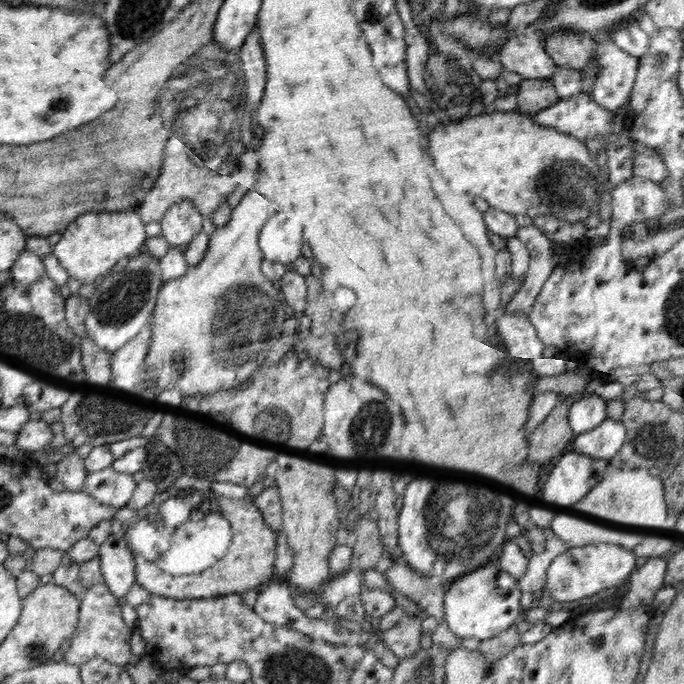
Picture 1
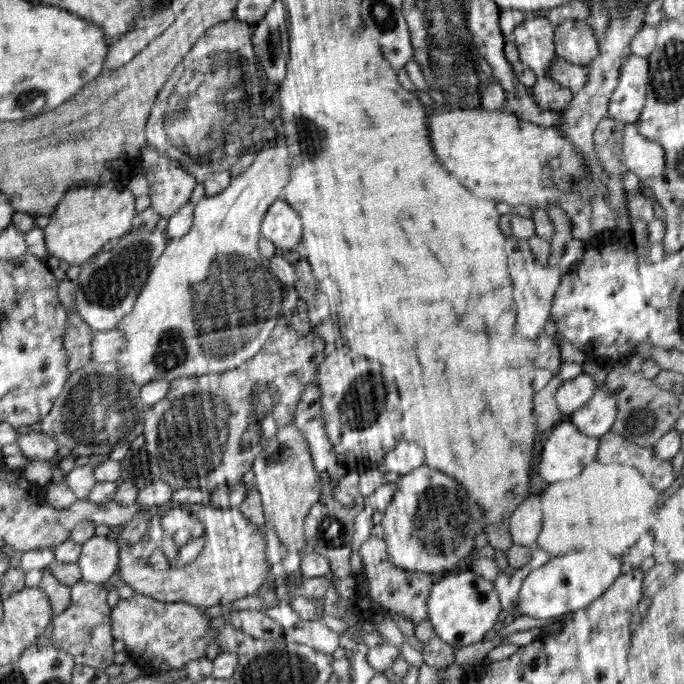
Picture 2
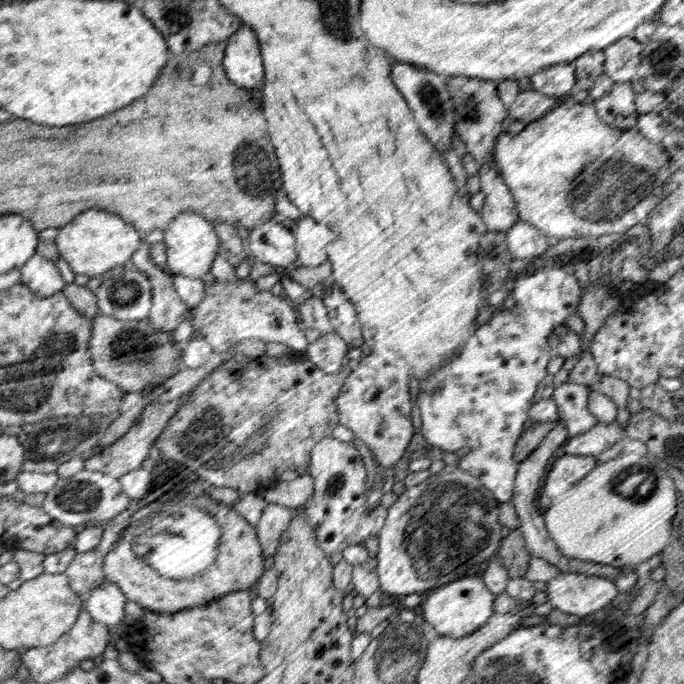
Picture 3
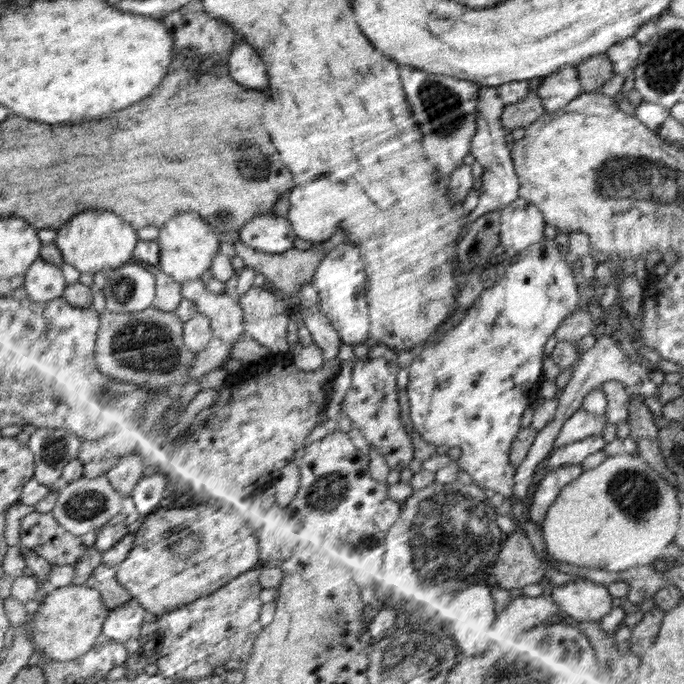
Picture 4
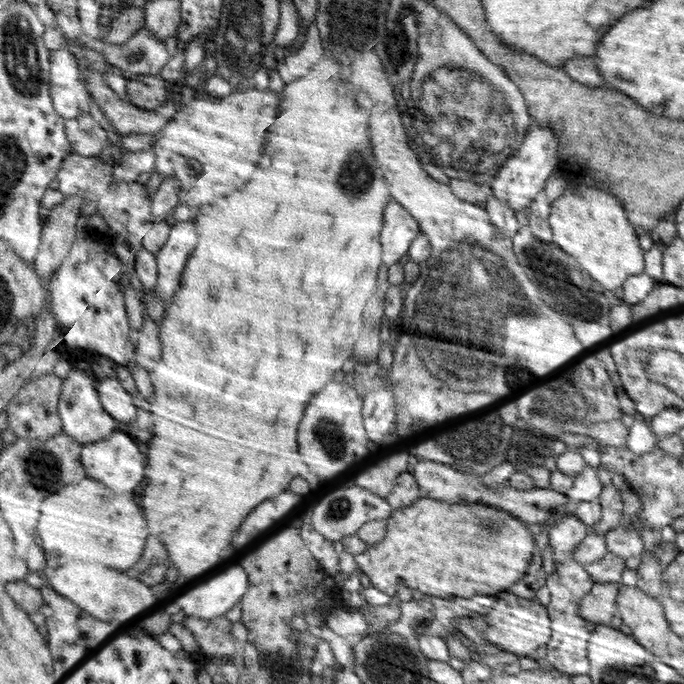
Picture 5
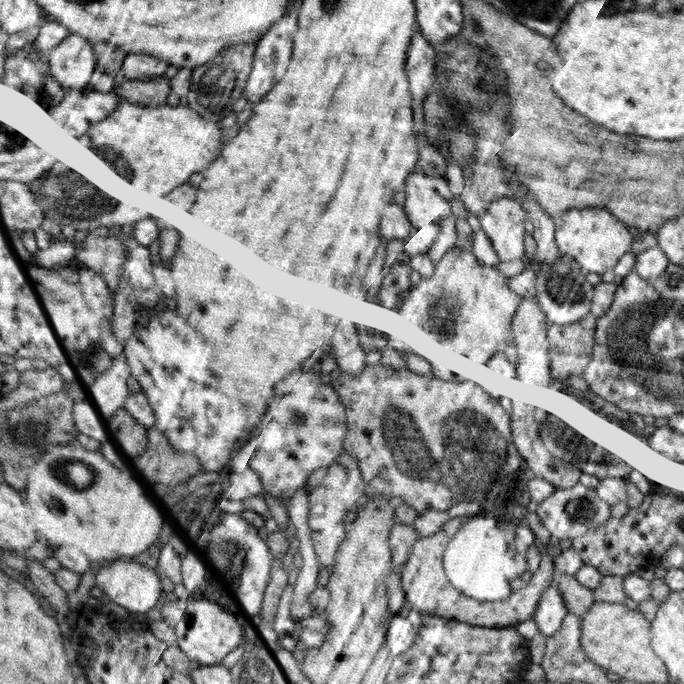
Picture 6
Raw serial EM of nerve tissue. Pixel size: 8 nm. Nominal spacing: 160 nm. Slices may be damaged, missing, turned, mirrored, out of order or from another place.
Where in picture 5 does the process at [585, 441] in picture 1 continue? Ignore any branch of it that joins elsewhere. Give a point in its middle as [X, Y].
[81, 415]

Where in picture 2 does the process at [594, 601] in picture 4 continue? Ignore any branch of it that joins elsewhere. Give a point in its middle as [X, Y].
[571, 581]

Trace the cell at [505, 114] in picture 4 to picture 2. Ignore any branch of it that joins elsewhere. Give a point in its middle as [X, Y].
[549, 95]

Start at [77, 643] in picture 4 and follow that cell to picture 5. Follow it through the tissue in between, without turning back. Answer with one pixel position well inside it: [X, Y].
[638, 611]

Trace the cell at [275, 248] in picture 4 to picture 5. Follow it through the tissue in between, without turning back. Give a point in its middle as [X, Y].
[399, 228]

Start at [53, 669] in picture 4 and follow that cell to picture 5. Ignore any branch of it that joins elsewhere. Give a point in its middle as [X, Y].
[566, 653]

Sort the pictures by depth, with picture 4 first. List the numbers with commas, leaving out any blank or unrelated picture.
4, 3, 6, 1, 2, 5

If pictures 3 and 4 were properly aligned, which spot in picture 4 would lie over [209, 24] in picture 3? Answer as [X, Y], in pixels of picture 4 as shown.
[200, 17]

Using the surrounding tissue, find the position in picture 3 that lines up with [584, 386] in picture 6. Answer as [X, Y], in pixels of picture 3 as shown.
[93, 390]

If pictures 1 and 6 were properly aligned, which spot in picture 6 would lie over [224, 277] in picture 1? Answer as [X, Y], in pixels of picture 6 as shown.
[467, 266]

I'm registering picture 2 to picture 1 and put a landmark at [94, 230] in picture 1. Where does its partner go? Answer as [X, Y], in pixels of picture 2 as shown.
[85, 215]

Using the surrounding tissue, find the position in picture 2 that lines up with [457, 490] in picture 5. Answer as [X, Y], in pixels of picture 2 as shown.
[200, 501]

